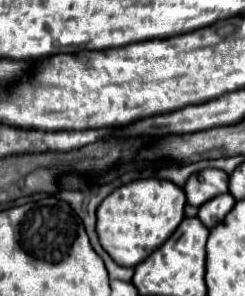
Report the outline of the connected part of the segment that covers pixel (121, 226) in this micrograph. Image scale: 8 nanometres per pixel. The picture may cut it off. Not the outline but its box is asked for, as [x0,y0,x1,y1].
[98,179,186,267]

